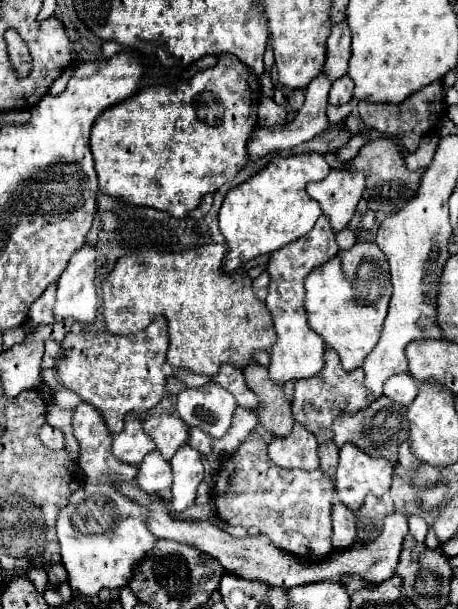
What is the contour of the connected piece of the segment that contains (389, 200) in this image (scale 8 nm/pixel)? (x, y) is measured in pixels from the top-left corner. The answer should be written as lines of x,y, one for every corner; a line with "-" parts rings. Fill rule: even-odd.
376,139
376,141
366,143
358,151
354,161
348,163
348,169
362,171
366,175
366,189
364,189
362,197
366,199
368,209
372,209
374,213
384,213
384,215
392,215
392,213
400,211
408,203
408,199
412,199
416,195
416,189
420,185
420,177
424,173
424,169
410,171
406,167
402,153
392,139

